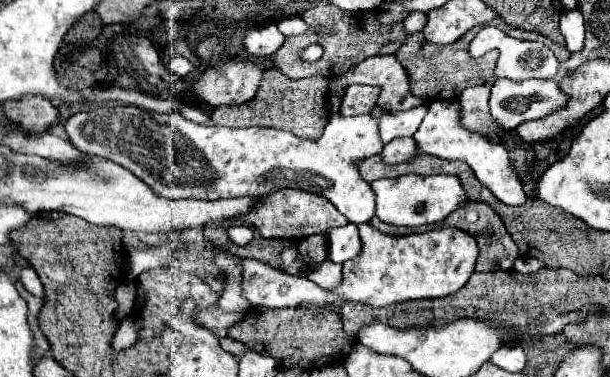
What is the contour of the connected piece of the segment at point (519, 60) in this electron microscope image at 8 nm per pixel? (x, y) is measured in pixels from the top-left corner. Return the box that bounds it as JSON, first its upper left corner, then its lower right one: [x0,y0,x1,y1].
[476,25,558,81]

